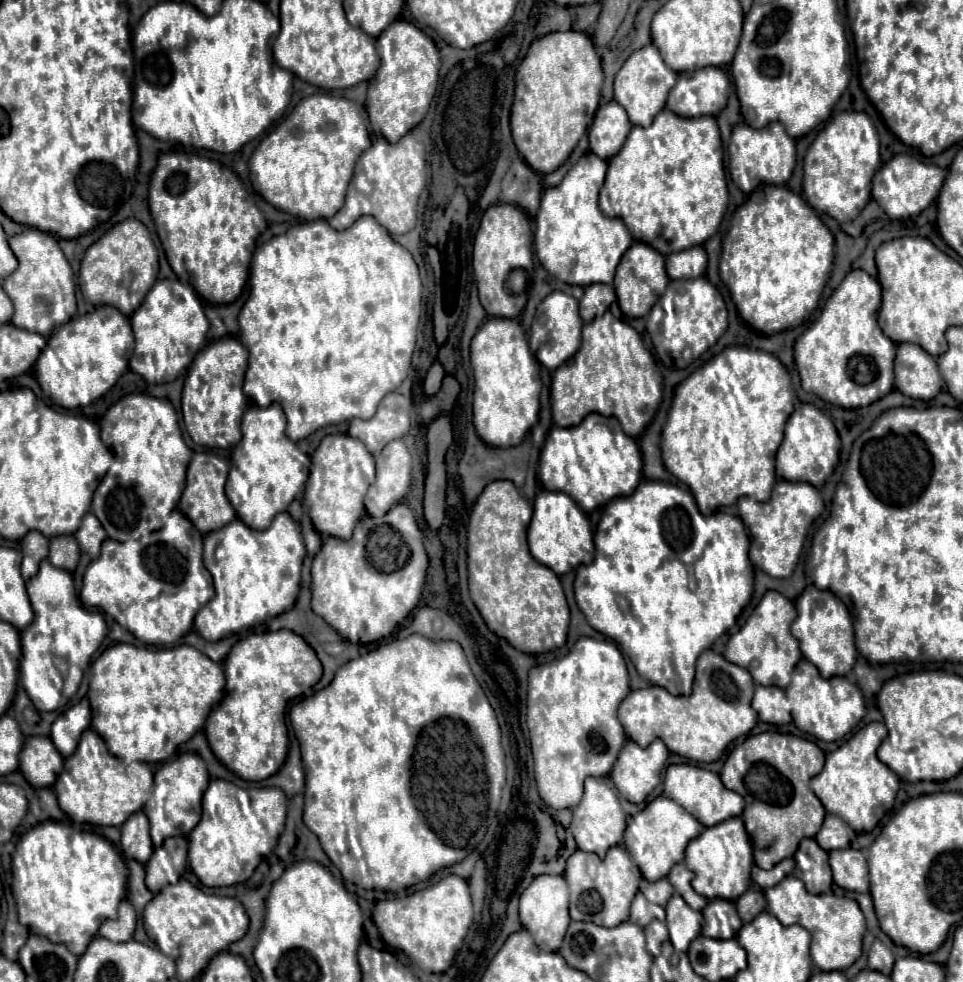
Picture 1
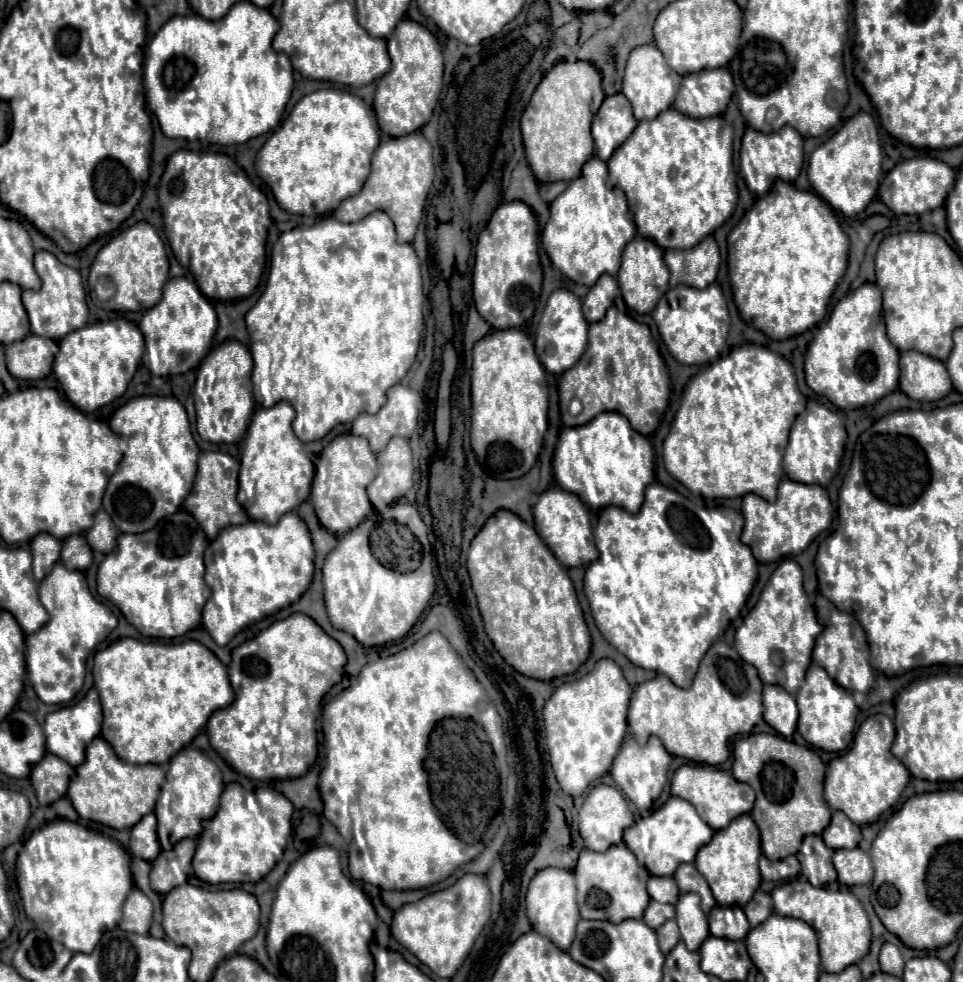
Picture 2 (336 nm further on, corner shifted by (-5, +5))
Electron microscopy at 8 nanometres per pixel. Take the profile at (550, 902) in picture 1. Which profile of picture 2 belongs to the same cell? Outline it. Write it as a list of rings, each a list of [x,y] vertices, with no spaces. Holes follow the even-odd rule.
[[[544,868],[540,870],[526,892],[526,914],[530,918],[532,928],[546,936],[548,940],[552,940],[560,950],[568,950],[572,940],[574,940],[574,932],[576,932],[576,924],[580,920],[578,914],[578,904],[576,904],[576,884],[574,884],[574,876],[568,870],[560,870],[560,868]]]

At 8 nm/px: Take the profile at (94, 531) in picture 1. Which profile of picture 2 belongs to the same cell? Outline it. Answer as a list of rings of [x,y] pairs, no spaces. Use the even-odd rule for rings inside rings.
[[[98,510],[94,516],[92,528],[86,532],[86,540],[92,546],[92,550],[104,552],[104,554],[112,552],[116,548],[116,536],[118,536],[118,528],[110,520],[110,516],[106,516],[104,510]]]

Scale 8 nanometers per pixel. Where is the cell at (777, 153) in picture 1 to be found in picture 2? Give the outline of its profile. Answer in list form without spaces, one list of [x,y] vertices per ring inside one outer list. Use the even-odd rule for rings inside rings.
[[[784,126],[774,134],[764,134],[754,128],[748,128],[744,138],[742,138],[742,148],[740,148],[740,174],[746,180],[750,192],[756,196],[764,196],[776,180],[784,182],[794,182],[800,174],[802,168],[802,136],[790,128]]]

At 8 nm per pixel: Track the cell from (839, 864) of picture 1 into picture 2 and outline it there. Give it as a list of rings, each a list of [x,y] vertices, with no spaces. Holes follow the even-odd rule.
[[[860,848],[836,850],[834,852],[834,868],[838,872],[838,882],[846,884],[846,886],[870,884],[872,876],[874,876],[870,856]]]

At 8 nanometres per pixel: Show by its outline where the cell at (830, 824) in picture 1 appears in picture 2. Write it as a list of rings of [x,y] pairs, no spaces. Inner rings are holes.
[[[834,812],[830,826],[822,834],[824,842],[828,848],[838,850],[838,848],[856,848],[860,842],[860,826],[848,820],[844,812]]]

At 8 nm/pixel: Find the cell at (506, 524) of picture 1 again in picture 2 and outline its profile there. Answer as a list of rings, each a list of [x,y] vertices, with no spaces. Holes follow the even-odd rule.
[[[498,510],[474,536],[466,568],[472,580],[472,590],[478,600],[486,634],[494,642],[494,648],[500,652],[500,656],[514,670],[536,680],[552,680],[556,676],[572,674],[588,658],[590,634],[582,610],[578,606],[574,586],[568,578],[568,572],[560,566],[550,548],[542,542],[534,526],[526,524],[510,510]]]

